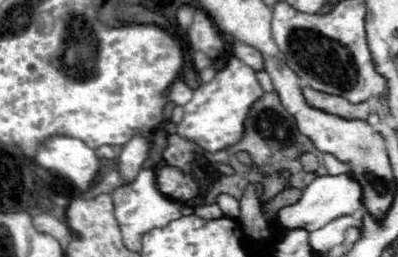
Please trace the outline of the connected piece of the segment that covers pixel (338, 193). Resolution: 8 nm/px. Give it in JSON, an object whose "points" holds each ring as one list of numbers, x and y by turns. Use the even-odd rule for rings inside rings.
{"points":[[351,173,323,175,323,177,317,177,309,187,303,189,299,203,283,207,277,213,277,221,283,229,303,227,307,231,315,231,315,229,325,227,333,219,343,217,343,215,353,215,359,209,363,209,363,187,359,187,359,181]]}

